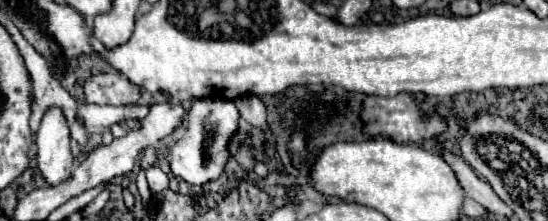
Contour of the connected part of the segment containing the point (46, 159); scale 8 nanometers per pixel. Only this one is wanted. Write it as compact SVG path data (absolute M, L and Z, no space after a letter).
M52 108L44 114L40 130L36 134L38 144L38 168L50 186L58 186L70 180L74 170L74 156L70 152L70 132L64 114Z

